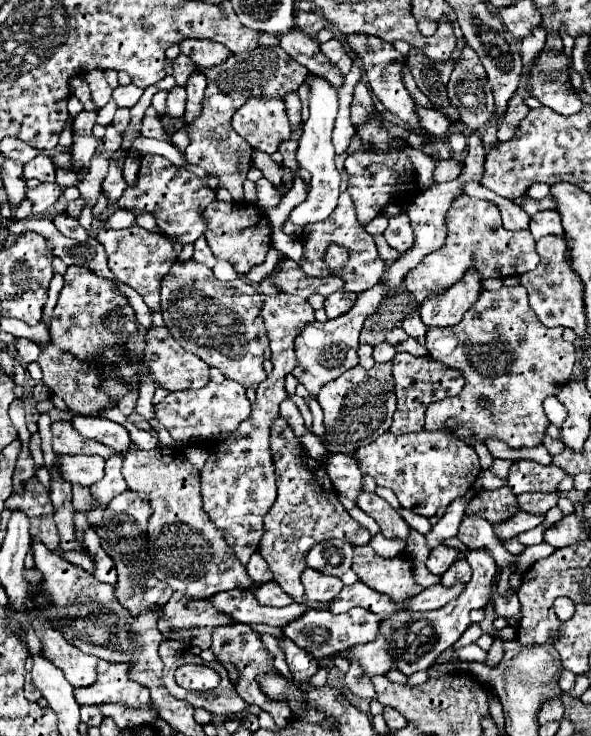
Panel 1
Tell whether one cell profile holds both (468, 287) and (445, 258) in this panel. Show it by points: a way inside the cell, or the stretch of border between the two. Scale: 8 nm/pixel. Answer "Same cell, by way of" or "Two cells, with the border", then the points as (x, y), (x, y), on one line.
Two cells, with the border (427, 299), (428, 297), (439, 295), (443, 293), (443, 290), (459, 283), (466, 276), (466, 273), (471, 270), (478, 273), (481, 280)

